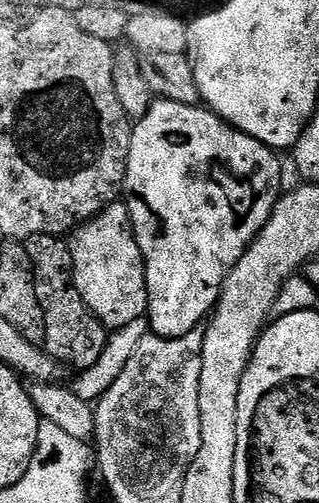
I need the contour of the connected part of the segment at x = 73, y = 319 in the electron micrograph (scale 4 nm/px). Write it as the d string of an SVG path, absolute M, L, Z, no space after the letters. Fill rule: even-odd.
M36 234L25 241L34 267L34 285L44 310L46 338L44 347L48 355L59 365L66 364L73 370L96 366L108 339L108 329L91 312L80 298L74 285L74 267L69 243L63 237L52 234Z

